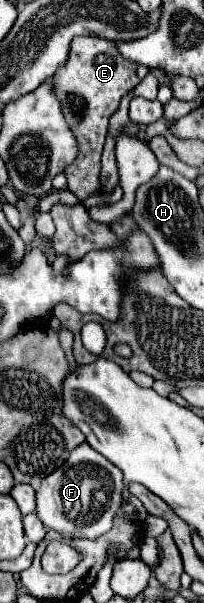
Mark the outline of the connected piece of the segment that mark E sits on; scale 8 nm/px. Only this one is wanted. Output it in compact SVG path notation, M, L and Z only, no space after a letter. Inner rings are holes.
M76 37L72 41L70 61L66 61L64 69L58 69L58 73L52 77L54 93L62 103L66 123L70 125L80 145L76 161L64 171L68 179L68 191L72 191L80 201L102 189L100 155L104 147L104 135L108 131L108 121L112 113L116 113L120 99L126 93L130 93L148 75L148 71L150 71L148 67L124 59L116 47L116 41L98 37L94 39Z

